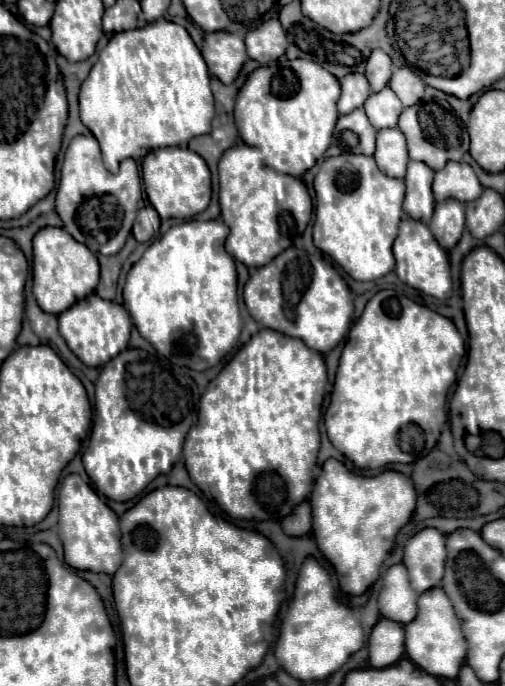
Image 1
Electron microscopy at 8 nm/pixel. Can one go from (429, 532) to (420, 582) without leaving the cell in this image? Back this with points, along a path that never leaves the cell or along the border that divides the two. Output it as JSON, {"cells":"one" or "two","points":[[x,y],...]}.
{"cells":"one","points":[[415,548]]}

